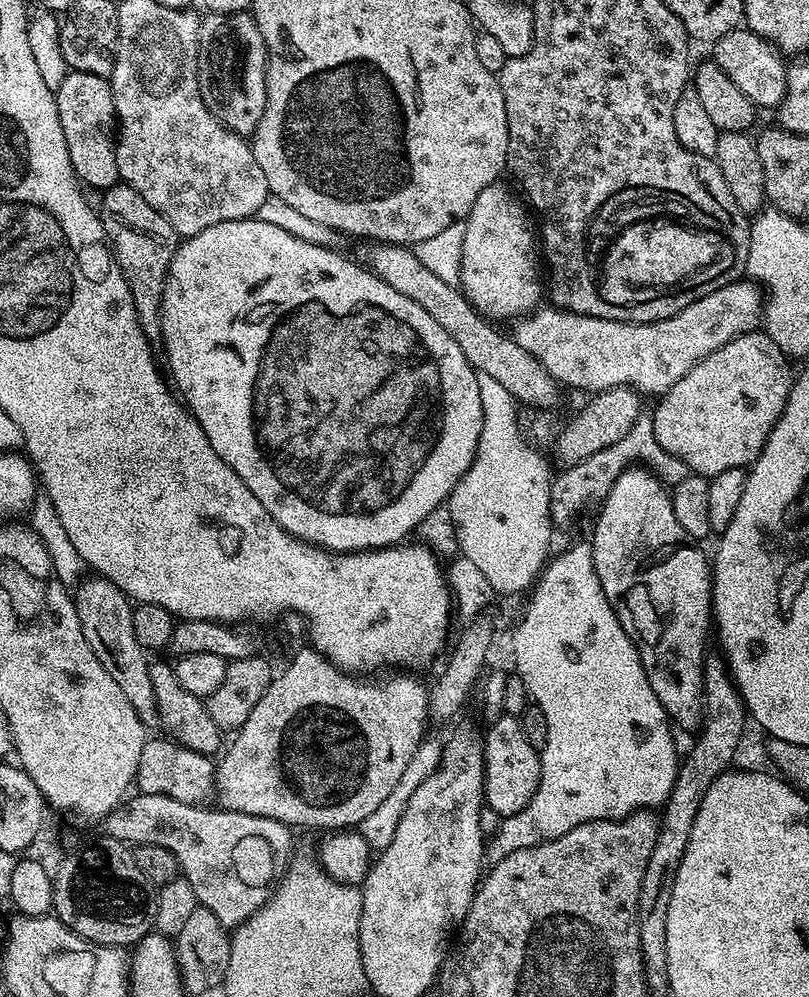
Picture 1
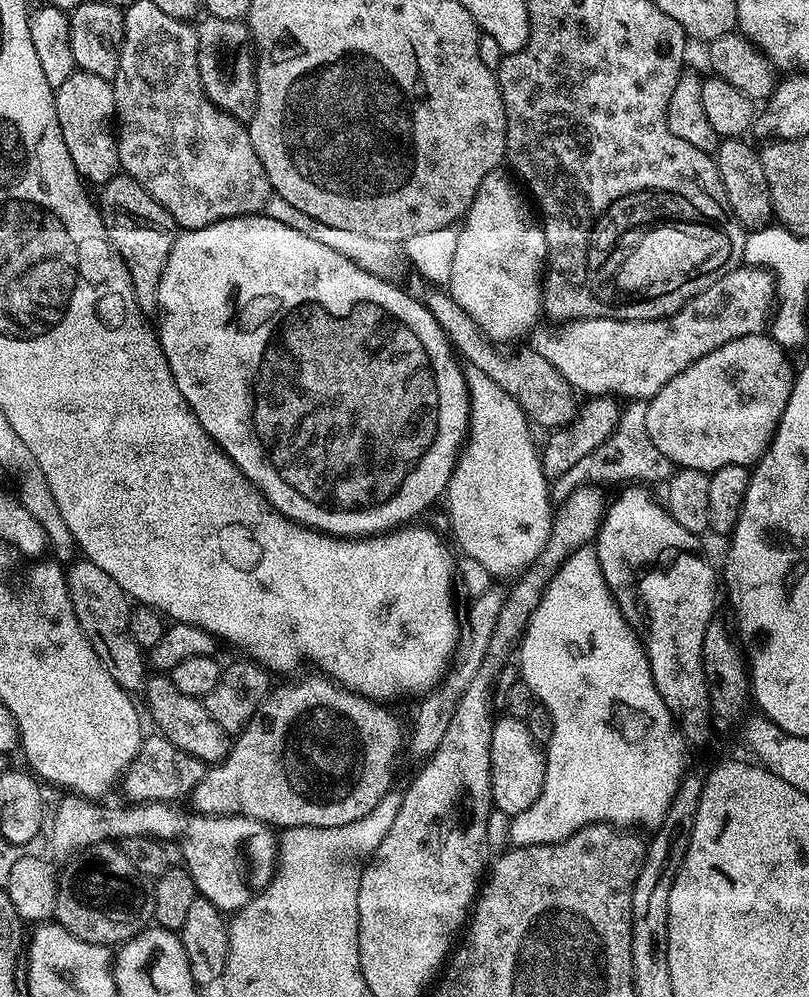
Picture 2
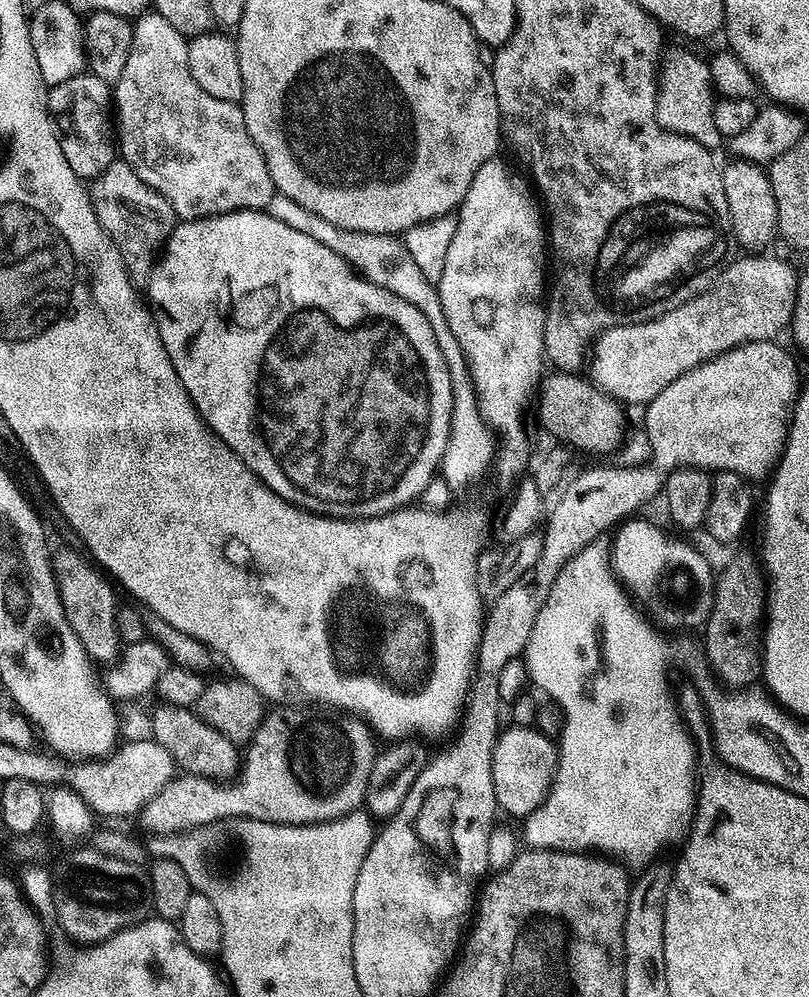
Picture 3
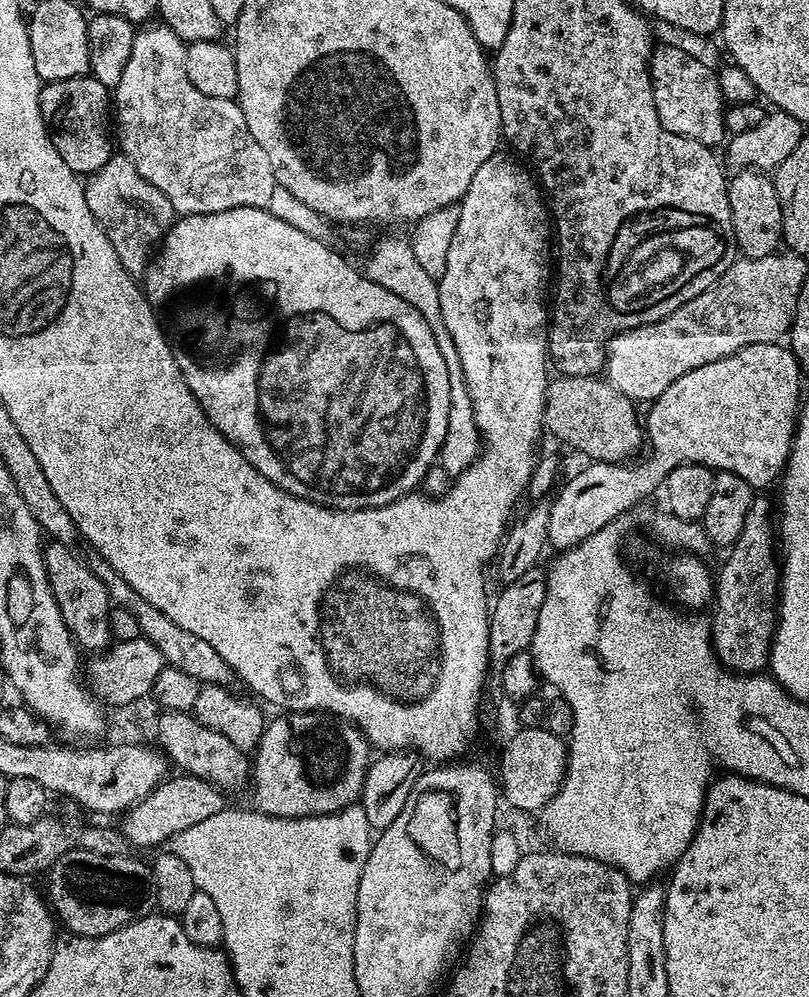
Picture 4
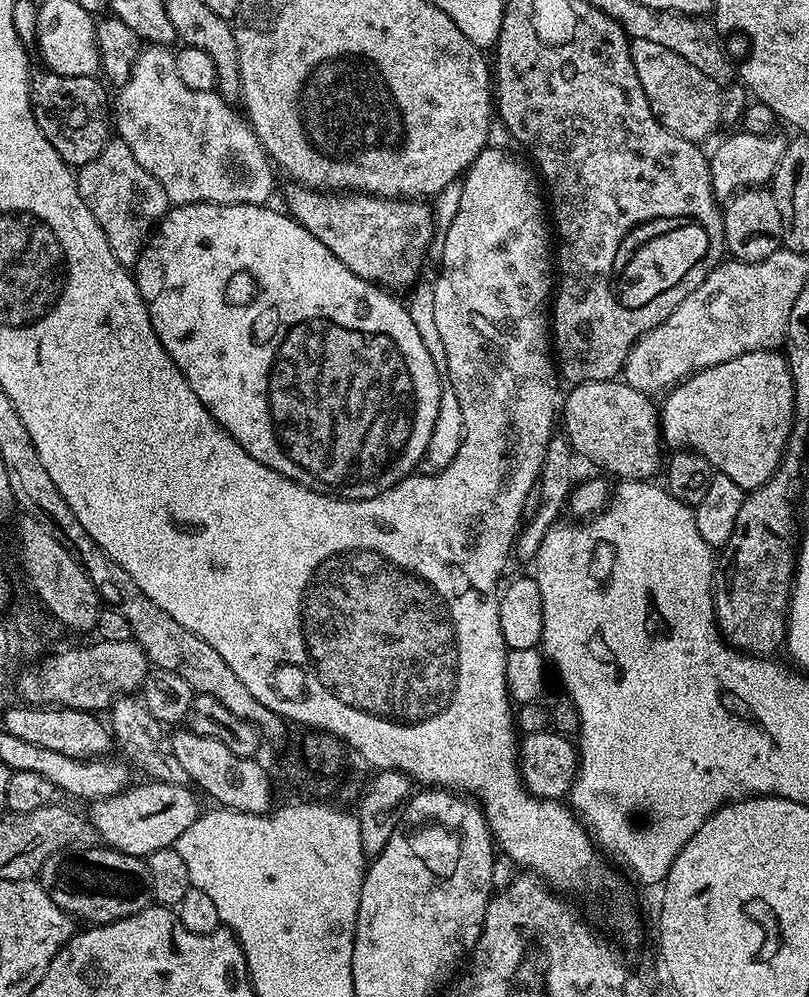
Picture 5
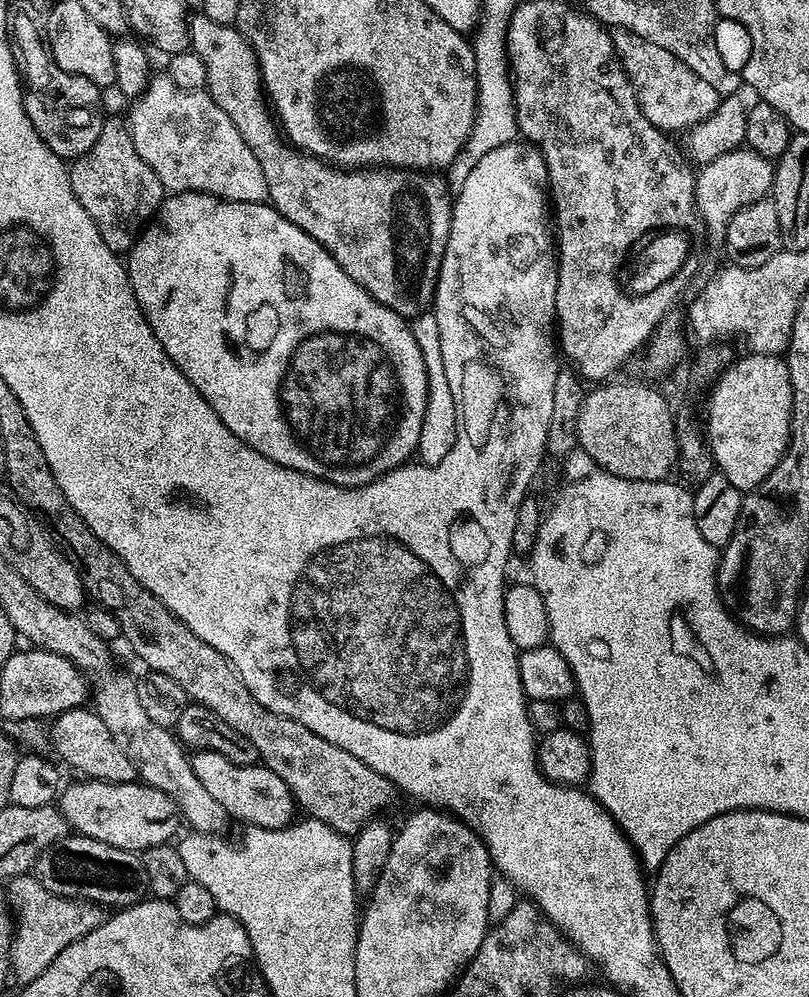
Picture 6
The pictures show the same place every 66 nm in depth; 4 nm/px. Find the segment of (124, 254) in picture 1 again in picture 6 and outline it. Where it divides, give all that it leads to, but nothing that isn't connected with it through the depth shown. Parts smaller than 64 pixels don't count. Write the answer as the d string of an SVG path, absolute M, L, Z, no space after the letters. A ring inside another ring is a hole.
M105 119L98 142L94 142L86 154L71 161L68 177L74 198L78 198L82 210L94 218L102 242L117 254L127 254L134 247L140 233L159 213L166 195L158 174L154 174L154 170L142 162L142 154L134 150L134 142L123 119Z

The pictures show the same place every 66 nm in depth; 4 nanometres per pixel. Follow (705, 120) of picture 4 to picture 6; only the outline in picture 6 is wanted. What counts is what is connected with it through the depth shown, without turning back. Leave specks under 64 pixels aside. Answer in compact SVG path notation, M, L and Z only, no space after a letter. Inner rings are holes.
M612 28L611 33L616 55L636 88L642 114L646 114L654 126L669 134L684 134L699 129L702 121L714 114L720 105L721 93L716 92L706 78L698 78L686 62L674 58L670 50L662 50L662 46L654 46L654 42L646 42L646 38L638 38L638 34L625 28Z

